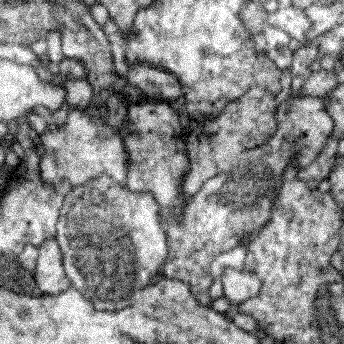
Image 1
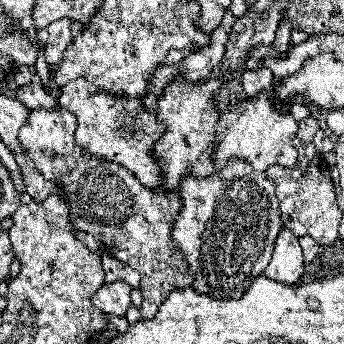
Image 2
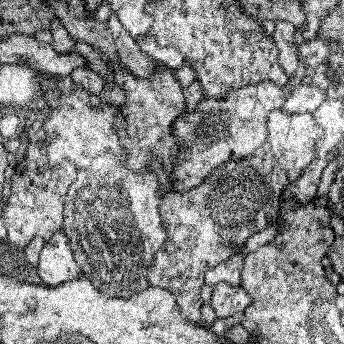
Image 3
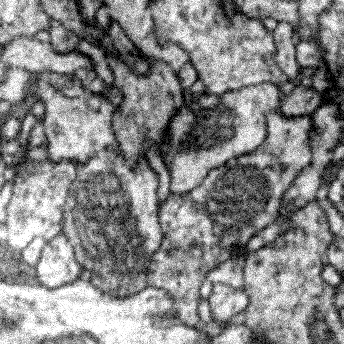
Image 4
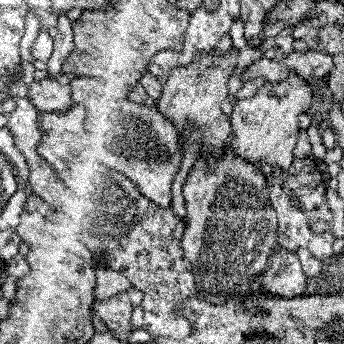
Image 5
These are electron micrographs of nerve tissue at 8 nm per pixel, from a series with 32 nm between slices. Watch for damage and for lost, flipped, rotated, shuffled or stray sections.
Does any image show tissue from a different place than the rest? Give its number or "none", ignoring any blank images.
none

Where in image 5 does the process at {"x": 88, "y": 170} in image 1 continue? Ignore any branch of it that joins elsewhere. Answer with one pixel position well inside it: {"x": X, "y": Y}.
{"x": 264, "y": 129}

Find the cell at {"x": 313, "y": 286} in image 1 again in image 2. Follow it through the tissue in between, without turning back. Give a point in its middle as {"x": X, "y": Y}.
{"x": 48, "y": 315}

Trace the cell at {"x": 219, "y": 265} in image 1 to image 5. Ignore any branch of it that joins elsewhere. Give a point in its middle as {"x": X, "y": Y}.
{"x": 108, "y": 283}

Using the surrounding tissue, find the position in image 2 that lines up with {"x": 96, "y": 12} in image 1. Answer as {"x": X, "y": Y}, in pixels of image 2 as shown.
{"x": 240, "y": 1}

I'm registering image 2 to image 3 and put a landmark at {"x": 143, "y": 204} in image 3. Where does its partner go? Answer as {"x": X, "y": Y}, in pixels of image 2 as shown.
{"x": 200, "y": 204}

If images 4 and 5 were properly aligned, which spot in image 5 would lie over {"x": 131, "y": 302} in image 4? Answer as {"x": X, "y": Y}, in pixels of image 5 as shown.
{"x": 209, "y": 310}

